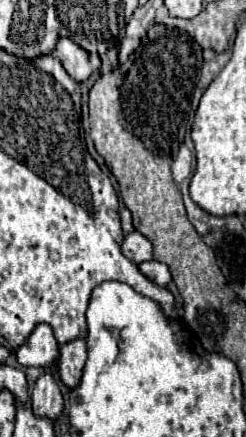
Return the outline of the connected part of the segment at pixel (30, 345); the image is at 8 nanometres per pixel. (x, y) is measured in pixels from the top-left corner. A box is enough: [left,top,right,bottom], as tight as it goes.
[17,323,59,367]

